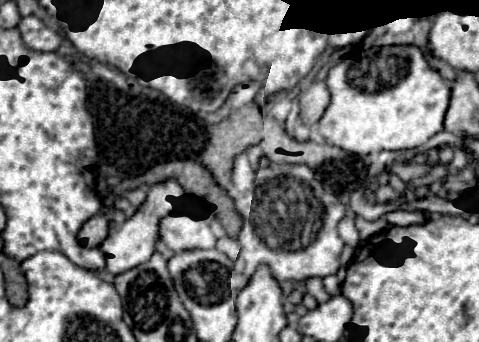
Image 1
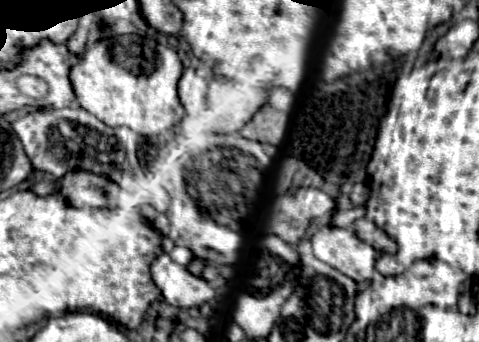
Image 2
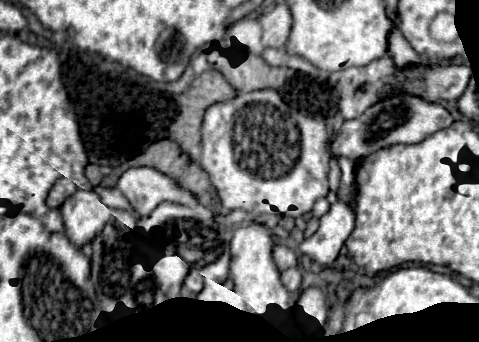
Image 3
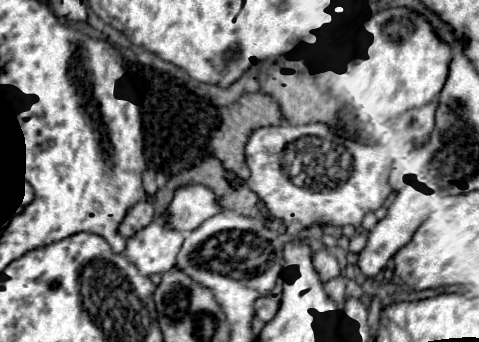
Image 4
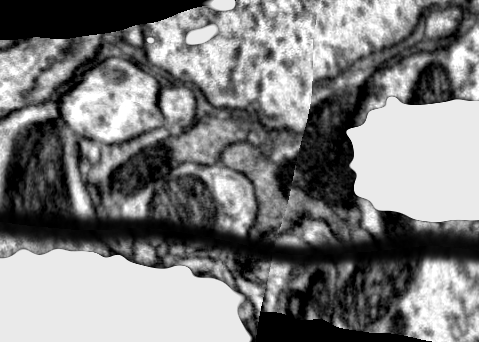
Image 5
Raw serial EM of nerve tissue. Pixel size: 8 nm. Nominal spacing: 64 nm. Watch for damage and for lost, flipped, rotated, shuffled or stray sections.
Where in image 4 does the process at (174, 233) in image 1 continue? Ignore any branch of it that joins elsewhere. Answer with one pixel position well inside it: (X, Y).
(190, 207)

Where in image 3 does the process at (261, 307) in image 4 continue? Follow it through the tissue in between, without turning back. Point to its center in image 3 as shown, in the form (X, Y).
(193, 284)

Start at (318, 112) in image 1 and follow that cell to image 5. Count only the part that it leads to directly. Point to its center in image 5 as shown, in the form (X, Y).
(177, 105)

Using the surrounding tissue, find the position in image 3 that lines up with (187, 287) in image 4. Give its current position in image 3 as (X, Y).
(122, 263)

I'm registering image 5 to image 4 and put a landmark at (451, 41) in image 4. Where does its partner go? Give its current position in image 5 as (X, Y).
(53, 81)

